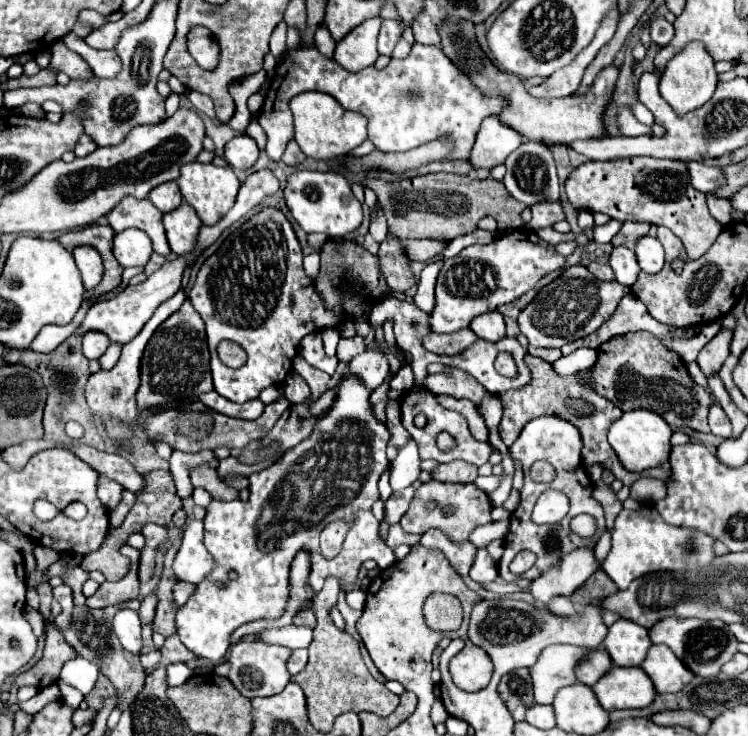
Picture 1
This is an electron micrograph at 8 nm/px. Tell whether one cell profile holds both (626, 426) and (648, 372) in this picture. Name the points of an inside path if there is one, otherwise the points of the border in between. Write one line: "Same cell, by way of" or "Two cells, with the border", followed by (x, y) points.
Two cells, with the border (623, 413), (643, 408), (662, 416), (662, 418), (664, 418), (664, 420), (666, 420), (666, 422), (674, 430)

